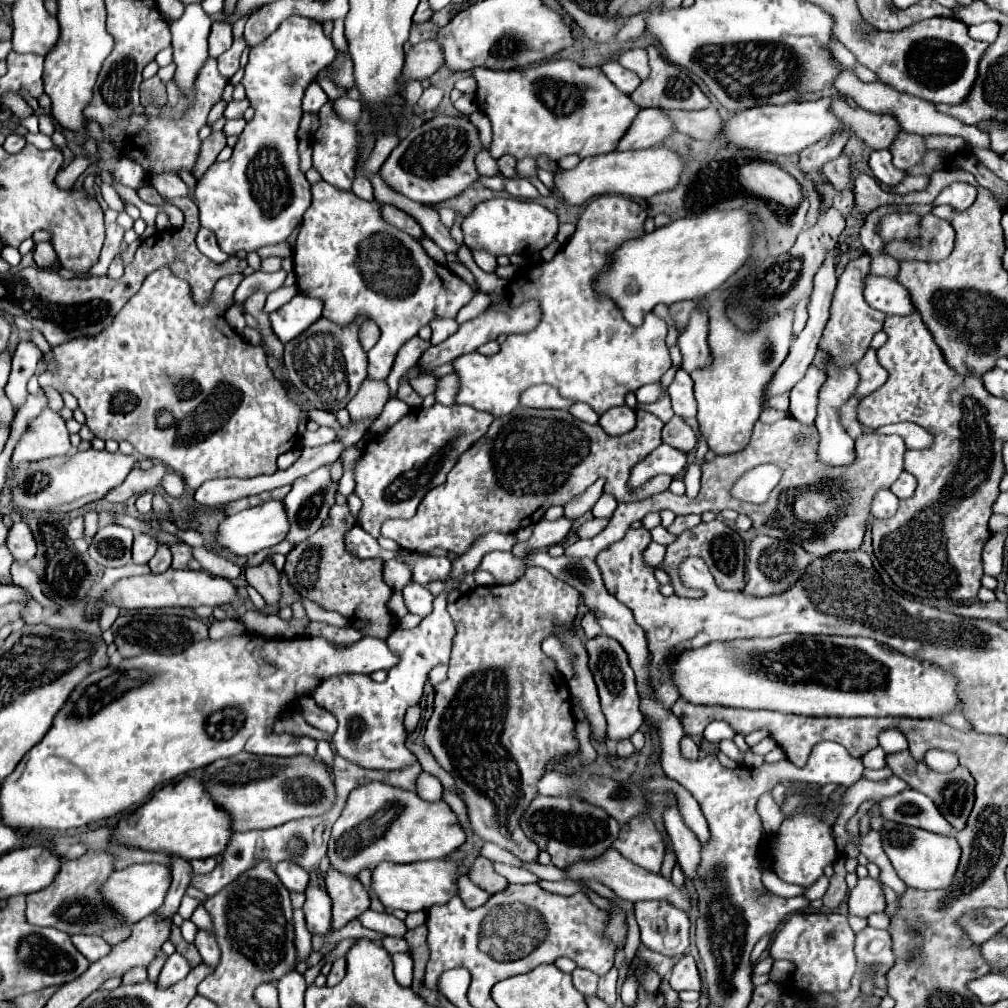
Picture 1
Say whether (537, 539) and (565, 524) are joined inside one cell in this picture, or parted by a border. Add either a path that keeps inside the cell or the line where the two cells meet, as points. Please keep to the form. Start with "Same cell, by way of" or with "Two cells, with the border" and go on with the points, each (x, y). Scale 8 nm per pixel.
Same cell, by way of (550, 528)

